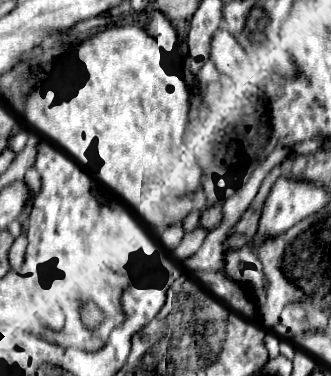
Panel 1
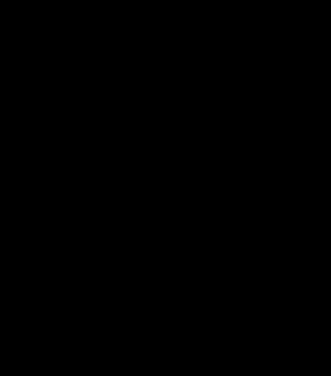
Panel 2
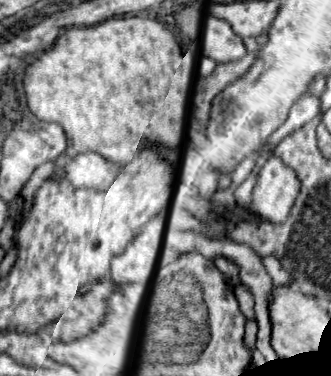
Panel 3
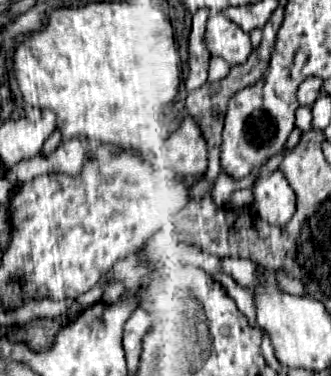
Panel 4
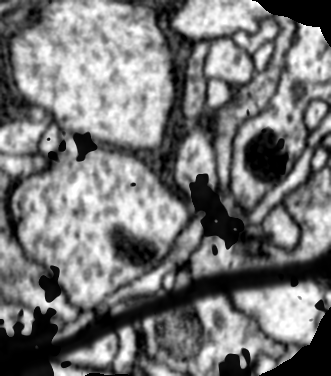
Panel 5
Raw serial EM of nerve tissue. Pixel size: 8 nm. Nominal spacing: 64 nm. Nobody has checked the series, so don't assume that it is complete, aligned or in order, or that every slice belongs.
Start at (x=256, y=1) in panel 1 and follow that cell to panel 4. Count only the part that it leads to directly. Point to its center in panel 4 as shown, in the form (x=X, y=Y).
(x=249, y=18)

